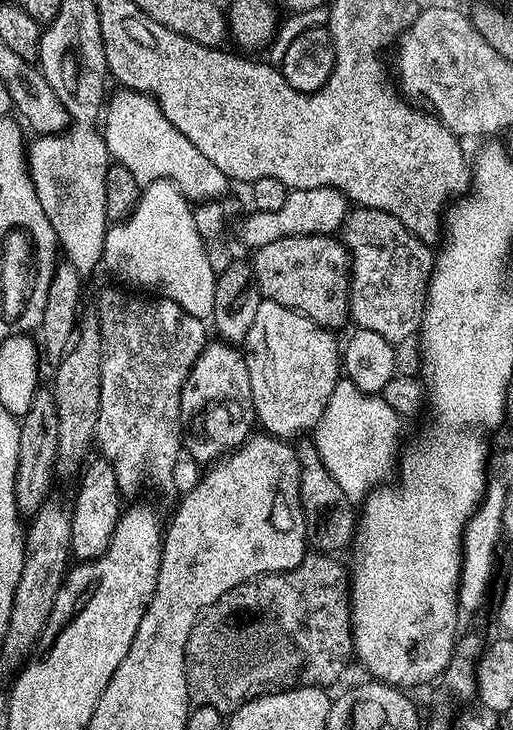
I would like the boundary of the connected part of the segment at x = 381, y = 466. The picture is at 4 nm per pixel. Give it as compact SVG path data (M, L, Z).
M347 378L337 380L326 410L314 429L314 443L326 470L353 502L363 501L369 491L393 475L402 452L400 446L402 417L384 400L383 395L358 389Z

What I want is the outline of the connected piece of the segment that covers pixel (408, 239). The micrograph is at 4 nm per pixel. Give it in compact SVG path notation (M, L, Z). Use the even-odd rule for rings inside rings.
M359 206L353 207L344 219L342 239L350 261L348 307L351 323L357 328L382 334L382 337L395 346L400 346L403 340L408 340L411 336L413 339L419 333L420 320L424 316L424 303L428 300L428 279L432 276L434 263L429 245L424 244L410 230L406 230L406 226L398 222L398 218L382 210Z

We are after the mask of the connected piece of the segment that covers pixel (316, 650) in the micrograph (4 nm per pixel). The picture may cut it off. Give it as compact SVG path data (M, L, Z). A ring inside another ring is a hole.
M308 554L301 564L286 570L285 572L269 572L266 576L256 576L253 580L242 582L218 602L214 602L207 610L196 619L194 630L188 639L184 663L188 667L188 690L191 699L197 705L214 707L223 714L231 714L241 708L244 703L253 696L268 696L271 692L282 692L286 688L311 688L313 686L329 686L344 672L344 667L354 656L354 643L352 636L352 602L350 599L350 572L347 567L339 564L337 557L332 554Z

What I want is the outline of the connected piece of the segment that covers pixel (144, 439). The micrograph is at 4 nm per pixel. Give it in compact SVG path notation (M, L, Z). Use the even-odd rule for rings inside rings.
M108 288L100 296L100 329L102 330L102 386L100 387L100 405L98 406L98 422L96 423L95 447L100 448L99 455L105 460L109 460L114 466L114 474L118 478L118 486L121 493L136 492L140 488L140 483L144 480L144 475L148 475L148 480L156 488L164 488L172 480L172 475L176 472L176 463L182 457L182 425L180 423L180 395L182 386L198 358L198 354L203 350L206 337L204 337L205 321L199 316L188 314L182 306L178 306L172 300L163 298L148 298L143 300L140 296L127 296L124 292L119 292L116 288Z

